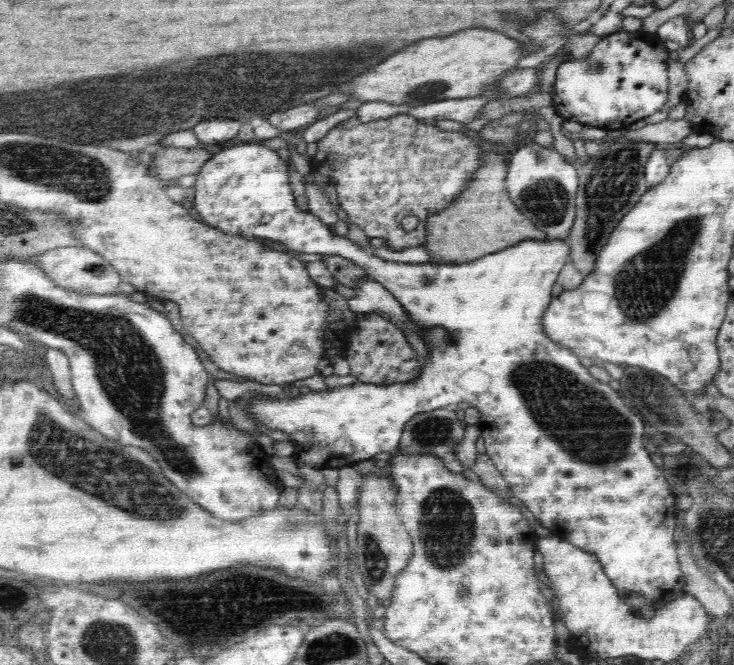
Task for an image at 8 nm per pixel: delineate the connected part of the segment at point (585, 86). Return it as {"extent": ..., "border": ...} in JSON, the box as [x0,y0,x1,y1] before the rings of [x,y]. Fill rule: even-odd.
{"extent":[553,32,670,135],"border":[[[618,32],[599,38],[583,61],[570,58],[558,68],[553,107],[565,121],[608,130],[611,135],[661,110],[668,100],[670,51],[657,34]]]}

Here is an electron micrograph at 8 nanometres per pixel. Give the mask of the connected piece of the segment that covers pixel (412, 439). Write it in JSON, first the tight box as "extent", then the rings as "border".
{"extent":[396,407,469,460],"border":[[[447,407],[416,414],[410,422],[406,422],[396,450],[410,451],[416,455],[431,454],[446,460],[453,457],[456,445],[464,438],[465,430],[469,426],[460,422],[457,415]]]}

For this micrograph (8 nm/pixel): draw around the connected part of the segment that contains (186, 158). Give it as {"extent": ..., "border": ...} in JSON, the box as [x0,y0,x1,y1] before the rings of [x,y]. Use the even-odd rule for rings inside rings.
{"extent":[148,146,212,182],"border":[[[161,146],[154,152],[154,160],[148,166],[152,173],[167,182],[186,174],[197,175],[212,156],[201,147],[187,149]]]}

